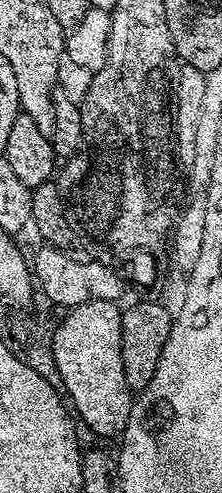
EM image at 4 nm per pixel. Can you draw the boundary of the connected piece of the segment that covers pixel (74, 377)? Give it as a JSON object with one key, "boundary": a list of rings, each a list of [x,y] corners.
{"boundary":[[[87,302],[81,306],[70,308],[65,318],[57,325],[57,330],[51,336],[55,367],[59,367],[61,385],[64,392],[69,392],[68,400],[73,400],[72,408],[77,408],[76,416],[81,416],[80,424],[98,433],[101,437],[113,437],[124,433],[127,419],[131,415],[131,407],[135,400],[134,390],[127,383],[127,375],[123,375],[123,351],[121,350],[121,314],[122,310],[114,302]]]}

